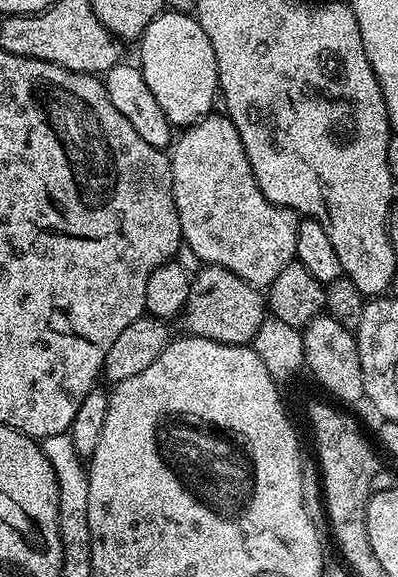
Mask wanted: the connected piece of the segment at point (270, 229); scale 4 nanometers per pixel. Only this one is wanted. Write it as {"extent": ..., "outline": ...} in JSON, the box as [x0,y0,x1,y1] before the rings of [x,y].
{"extent":[169,113,300,289],"outline":[[[212,113],[191,124],[174,140],[169,151],[171,176],[173,177],[173,197],[177,205],[177,217],[183,230],[183,243],[196,255],[203,265],[214,265],[229,269],[245,282],[258,289],[266,289],[295,259],[297,249],[297,229],[300,216],[288,207],[277,205],[261,193],[257,177],[249,165],[245,145],[241,145],[241,133],[233,121],[223,113]]]}

